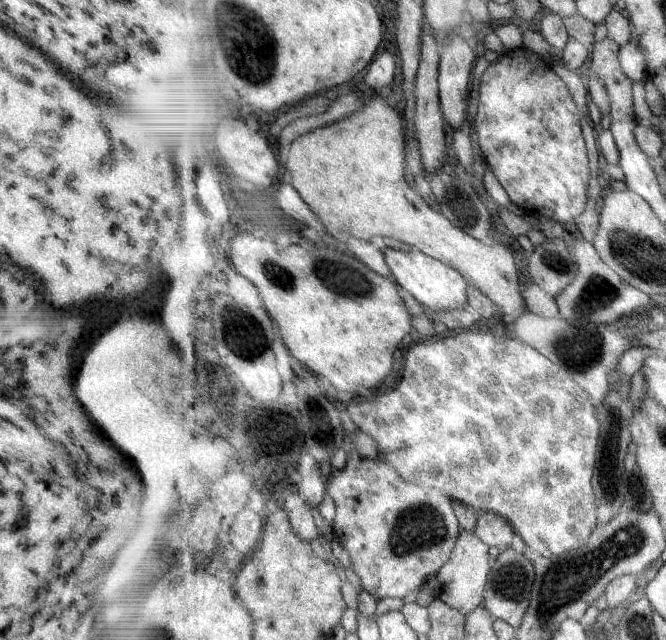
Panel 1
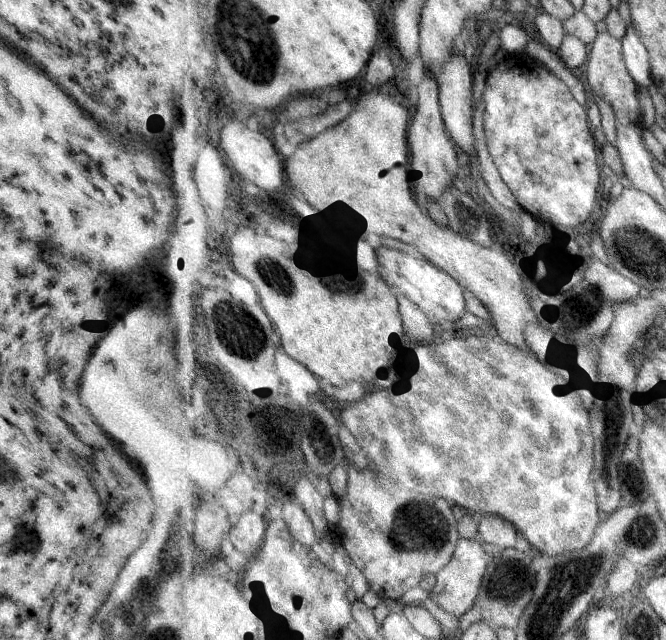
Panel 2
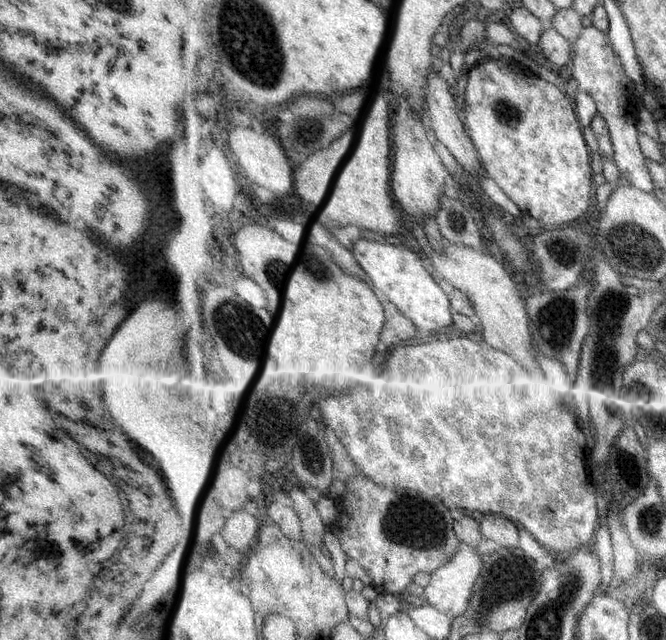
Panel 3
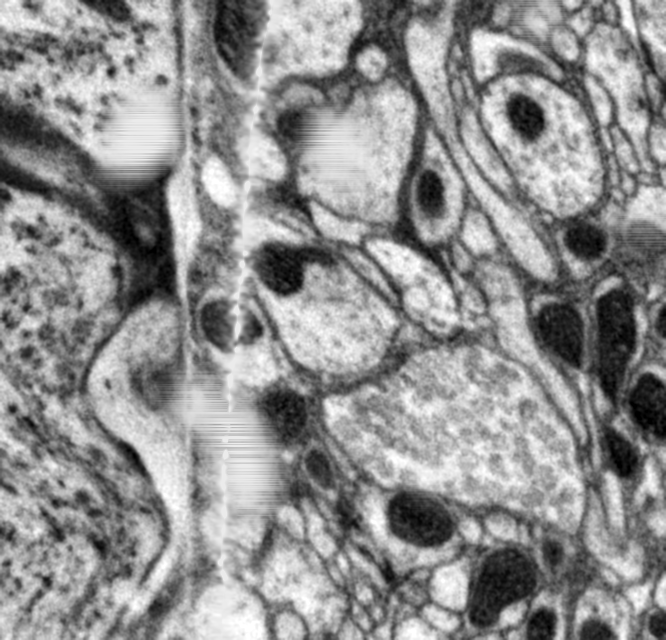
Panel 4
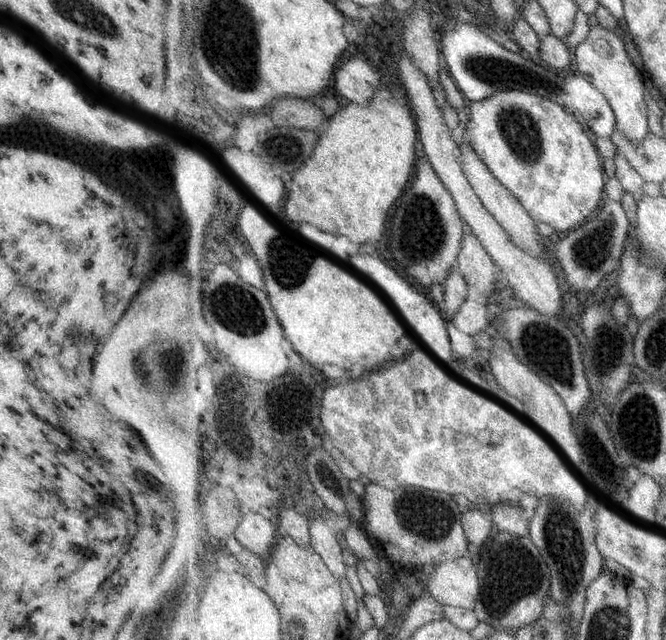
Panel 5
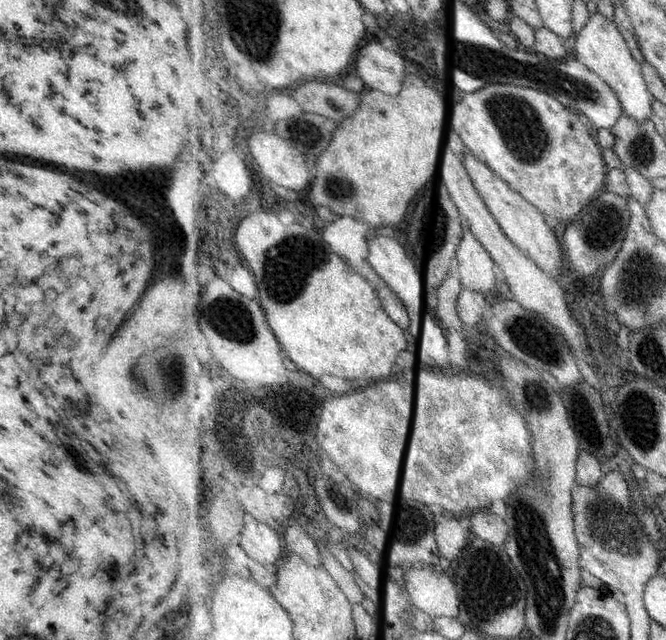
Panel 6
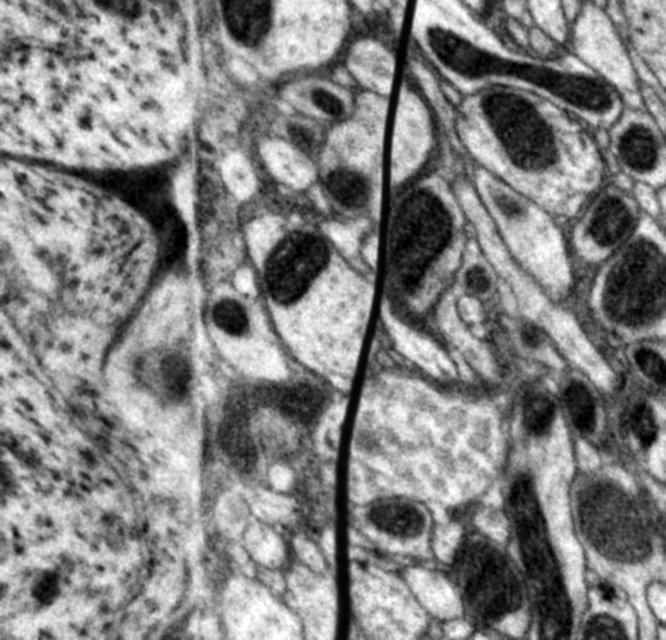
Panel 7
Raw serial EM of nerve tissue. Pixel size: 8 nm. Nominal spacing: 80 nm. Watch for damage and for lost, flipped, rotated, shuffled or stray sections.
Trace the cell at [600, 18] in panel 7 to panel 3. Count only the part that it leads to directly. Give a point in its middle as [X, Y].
[599, 71]

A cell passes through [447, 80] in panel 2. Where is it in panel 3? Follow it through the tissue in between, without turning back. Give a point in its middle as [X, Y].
[443, 114]

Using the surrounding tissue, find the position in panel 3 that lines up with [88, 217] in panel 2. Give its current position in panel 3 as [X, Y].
[88, 219]

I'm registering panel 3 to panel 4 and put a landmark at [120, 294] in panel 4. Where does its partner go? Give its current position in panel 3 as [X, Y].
[123, 291]

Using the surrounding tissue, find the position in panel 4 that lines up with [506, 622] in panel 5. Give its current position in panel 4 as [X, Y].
[498, 627]

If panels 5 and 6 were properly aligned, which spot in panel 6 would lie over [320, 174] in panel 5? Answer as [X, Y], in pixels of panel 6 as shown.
[342, 160]

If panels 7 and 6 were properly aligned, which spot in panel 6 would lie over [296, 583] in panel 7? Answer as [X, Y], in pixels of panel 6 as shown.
[290, 582]

